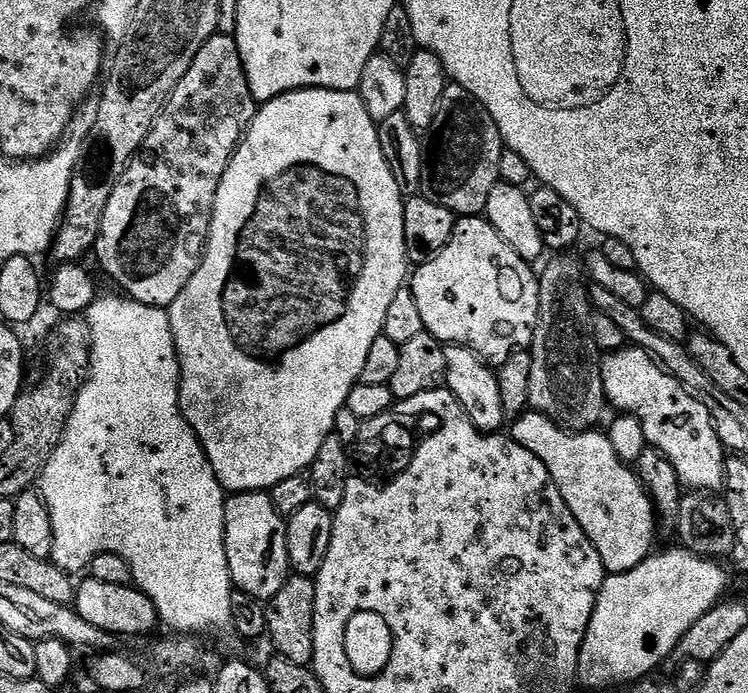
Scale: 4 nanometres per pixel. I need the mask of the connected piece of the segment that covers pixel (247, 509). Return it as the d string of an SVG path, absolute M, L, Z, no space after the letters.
M267 491L237 492L225 499L224 545L233 585L246 595L267 602L288 581L288 520L278 514Z

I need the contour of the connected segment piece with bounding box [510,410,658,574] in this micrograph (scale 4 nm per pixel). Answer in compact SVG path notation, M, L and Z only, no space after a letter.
M531 410L515 417L511 424L510 439L518 442L518 446L530 450L530 454L534 454L534 458L538 458L542 466L546 466L554 486L558 486L566 506L570 506L570 514L578 518L578 526L582 526L586 538L590 538L594 550L598 550L605 573L629 572L653 555L652 543L656 540L656 524L658 525L656 508L640 477L625 461L618 458L618 454L614 454L614 446L610 446L603 431L569 432L567 428L561 428L541 412Z

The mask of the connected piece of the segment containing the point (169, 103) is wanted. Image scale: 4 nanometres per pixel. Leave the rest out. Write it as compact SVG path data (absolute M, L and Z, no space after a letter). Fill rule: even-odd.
M235 35L211 36L168 97L143 148L133 156L106 202L94 256L100 259L105 274L121 288L117 288L121 293L146 306L166 310L182 294L186 282L194 278L206 251L208 231L212 229L218 186L257 111L258 102L252 97Z

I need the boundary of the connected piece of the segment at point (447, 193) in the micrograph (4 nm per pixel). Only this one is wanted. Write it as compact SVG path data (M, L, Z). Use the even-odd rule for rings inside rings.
M449 83L442 94L438 114L428 128L426 139L423 141L419 195L425 196L430 202L438 202L438 206L446 206L446 210L455 212L457 217L481 215L486 201L490 198L490 190L494 190L494 186L501 183L499 162L504 150L502 134L494 118L486 110L486 106L462 86Z

